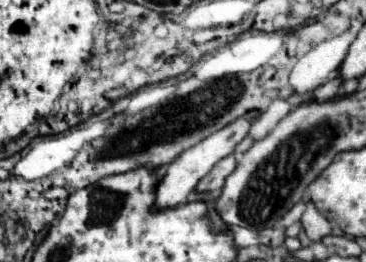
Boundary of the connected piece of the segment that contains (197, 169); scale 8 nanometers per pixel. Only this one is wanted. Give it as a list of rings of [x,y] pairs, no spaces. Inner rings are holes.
[[[249,110],[249,112],[245,112],[243,116],[239,116],[235,122],[227,124],[225,128],[221,128],[221,130],[213,132],[211,136],[207,136],[205,140],[201,140],[197,146],[193,146],[193,148],[181,152],[181,154],[169,164],[169,168],[167,168],[163,180],[161,180],[159,188],[157,188],[157,202],[155,202],[155,206],[157,206],[157,208],[171,208],[171,206],[185,204],[185,202],[187,202],[187,194],[199,184],[199,180],[201,180],[221,158],[229,156],[229,154],[235,150],[235,146],[249,134],[249,130],[251,130],[253,122],[259,118],[259,114],[261,114],[259,110]]]

